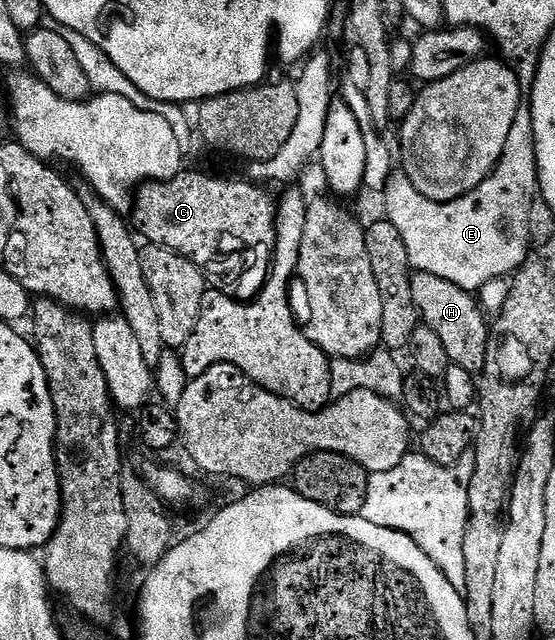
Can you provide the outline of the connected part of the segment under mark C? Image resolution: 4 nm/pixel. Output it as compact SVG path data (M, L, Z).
M183 170L170 180L149 180L141 185L135 193L135 217L137 216L138 224L136 224L136 227L139 232L139 227L141 227L142 234L146 236L144 239L148 243L157 244L160 248L170 248L170 250L179 253L183 258L195 262L195 266L199 266L201 271L205 273L206 285L212 291L221 292L233 300L252 302L261 295L265 281L269 279L269 274L273 267L273 251L277 249L277 204L261 188L264 187L258 186L245 178L242 178L242 180L220 180L219 177L208 176L205 172L189 172L189 170Z

